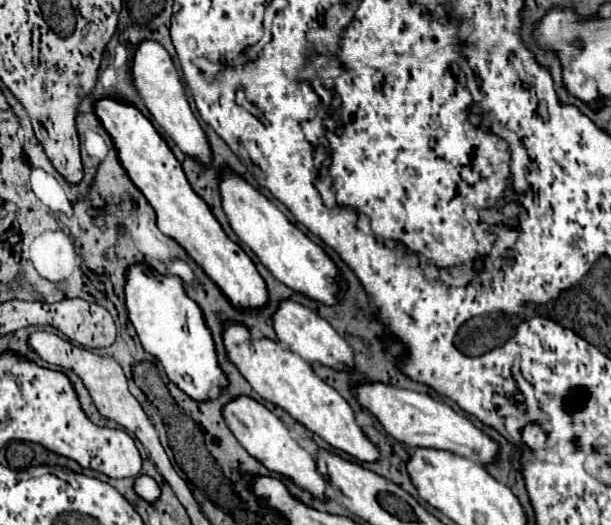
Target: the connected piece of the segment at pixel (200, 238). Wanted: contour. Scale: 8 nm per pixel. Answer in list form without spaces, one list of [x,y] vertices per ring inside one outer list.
[[[102,97],[94,105],[96,117],[114,141],[120,165],[124,167],[130,181],[140,189],[148,203],[156,211],[158,229],[180,243],[186,253],[204,269],[204,273],[220,287],[220,291],[236,305],[244,309],[258,309],[266,305],[266,285],[256,271],[252,259],[242,251],[242,247],[228,239],[220,223],[212,215],[210,207],[194,193],[190,187],[180,161],[174,157],[166,141],[158,135],[148,117],[144,117],[134,105],[116,99]]]

